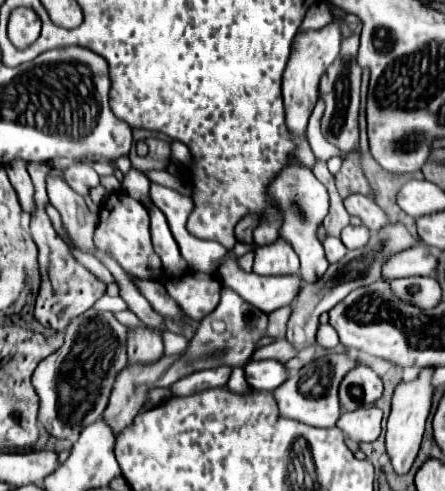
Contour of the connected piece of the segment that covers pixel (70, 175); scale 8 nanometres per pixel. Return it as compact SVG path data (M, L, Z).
M72 164L62 172L62 180L78 194L88 196L88 192L100 182L100 176L90 164Z

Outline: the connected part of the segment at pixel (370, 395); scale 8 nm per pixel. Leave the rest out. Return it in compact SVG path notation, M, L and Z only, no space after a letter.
M364 364L356 366L350 374L346 374L340 384L340 404L346 410L368 406L376 402L380 396L382 396L382 380L372 368Z

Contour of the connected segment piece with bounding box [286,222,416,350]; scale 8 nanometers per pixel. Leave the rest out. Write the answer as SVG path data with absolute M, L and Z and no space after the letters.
M388 222L378 232L372 232L370 234L370 240L368 240L368 244L364 248L352 250L338 264L328 266L328 270L326 270L326 274L324 274L322 280L318 280L314 284L304 284L304 288L300 290L300 294L292 302L292 316L288 320L286 340L296 350L304 350L304 348L314 346L314 342L316 342L316 330L318 330L318 316L322 312L328 312L332 306L336 306L354 288L368 286L368 284L374 284L378 280L384 280L384 276L382 276L382 264L392 254L402 252L402 250L408 250L412 246L416 246L416 238L408 232L408 228L402 222L392 222L392 224Z

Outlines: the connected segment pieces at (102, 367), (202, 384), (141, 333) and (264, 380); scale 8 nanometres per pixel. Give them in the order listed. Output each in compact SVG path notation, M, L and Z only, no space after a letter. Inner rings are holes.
M90 308L70 320L62 348L44 358L32 376L34 390L40 398L38 420L52 436L74 442L84 426L102 416L116 376L128 366L126 342L128 326L120 324L114 312L100 314Z
M220 366L220 368L212 368L212 370L202 370L202 372L196 372L196 374L190 374L182 380L178 380L176 384L170 386L170 390L178 396L189 396L196 394L196 392L202 392L202 390L208 390L208 388L218 388L218 386L226 386L228 378L232 374L232 368L228 366Z
M130 328L130 364L152 364L162 358L164 344L154 328Z
M250 360L244 366L244 374L246 382L262 392L272 392L286 380L286 368L276 360Z

